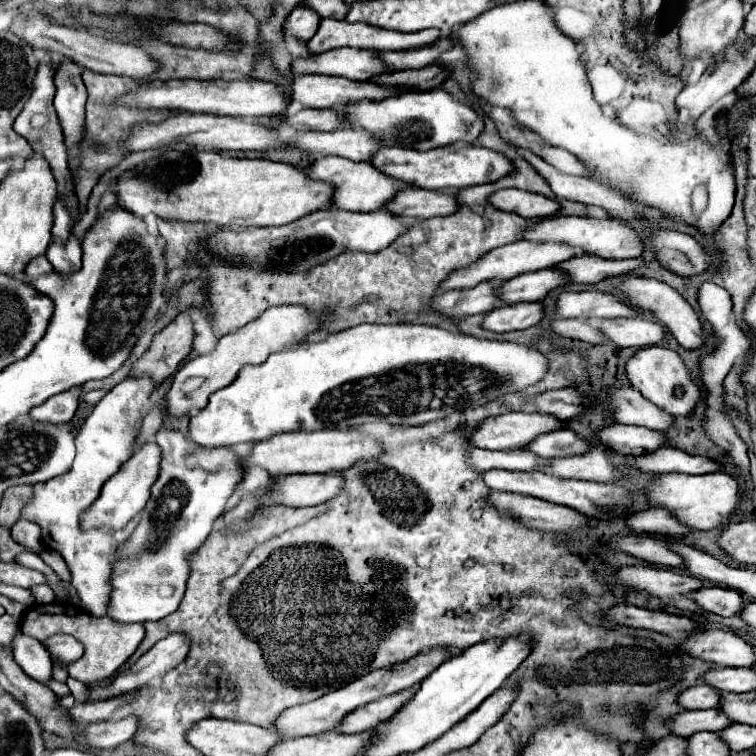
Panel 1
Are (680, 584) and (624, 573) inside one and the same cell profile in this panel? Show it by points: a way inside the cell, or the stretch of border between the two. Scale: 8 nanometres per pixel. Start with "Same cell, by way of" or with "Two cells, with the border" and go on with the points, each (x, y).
Same cell, by way of (674, 588)

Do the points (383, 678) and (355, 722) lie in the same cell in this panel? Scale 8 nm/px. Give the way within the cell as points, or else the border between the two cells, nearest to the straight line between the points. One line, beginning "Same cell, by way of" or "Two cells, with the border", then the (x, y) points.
Two cells, with the border (337, 730), (344, 717), (347, 717), (352, 711), (359, 709), (361, 706), (377, 701), (382, 697), (399, 693), (404, 689), (411, 689), (417, 686)

